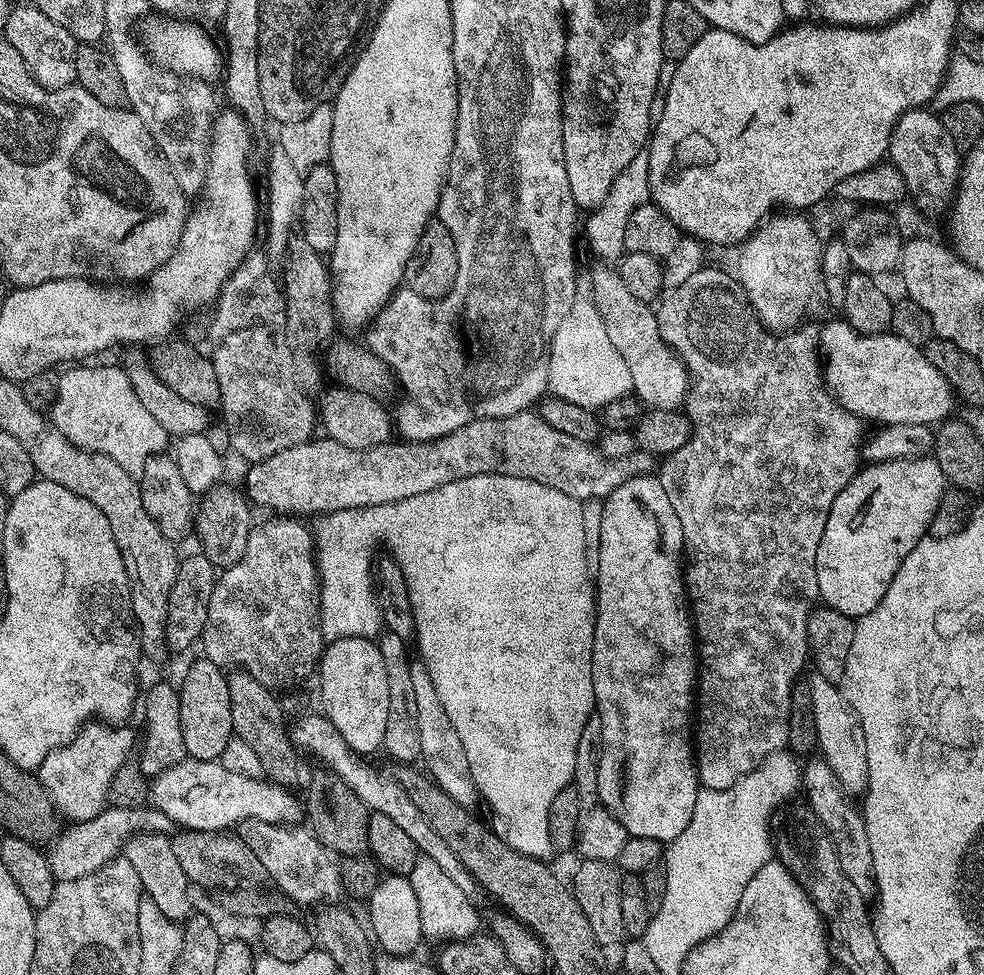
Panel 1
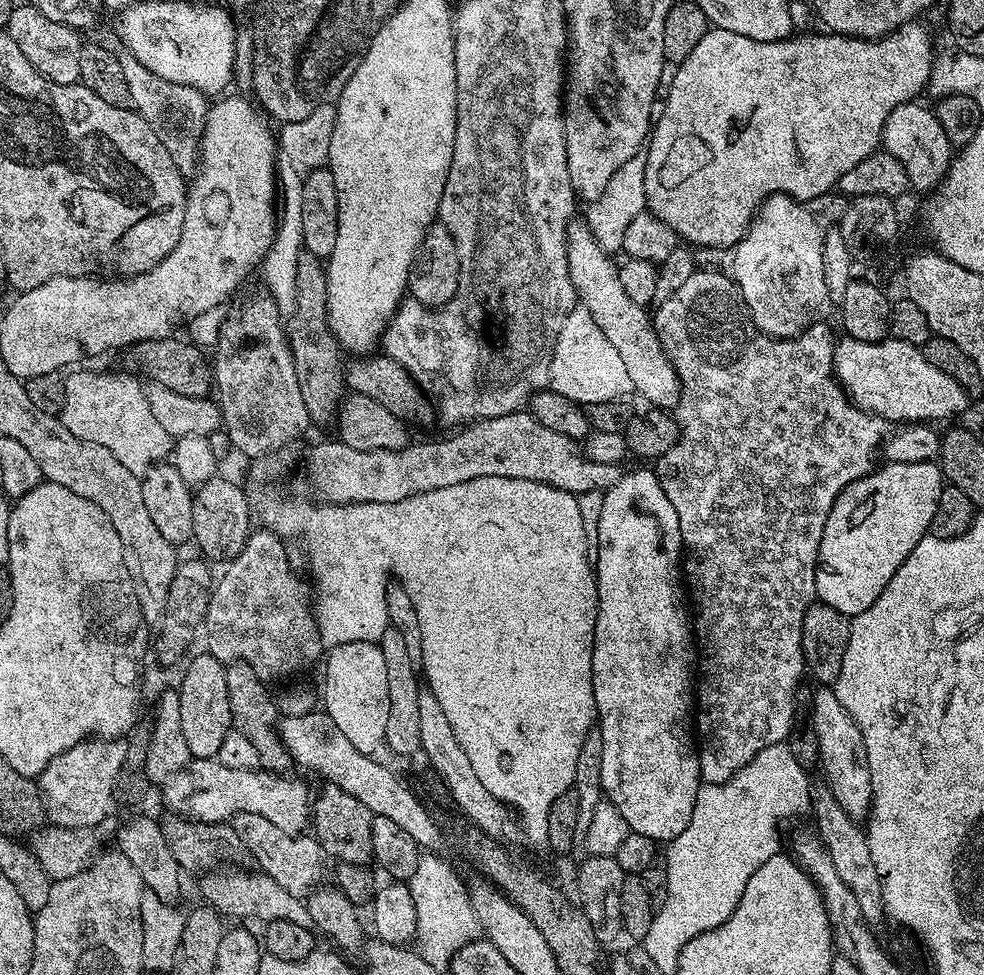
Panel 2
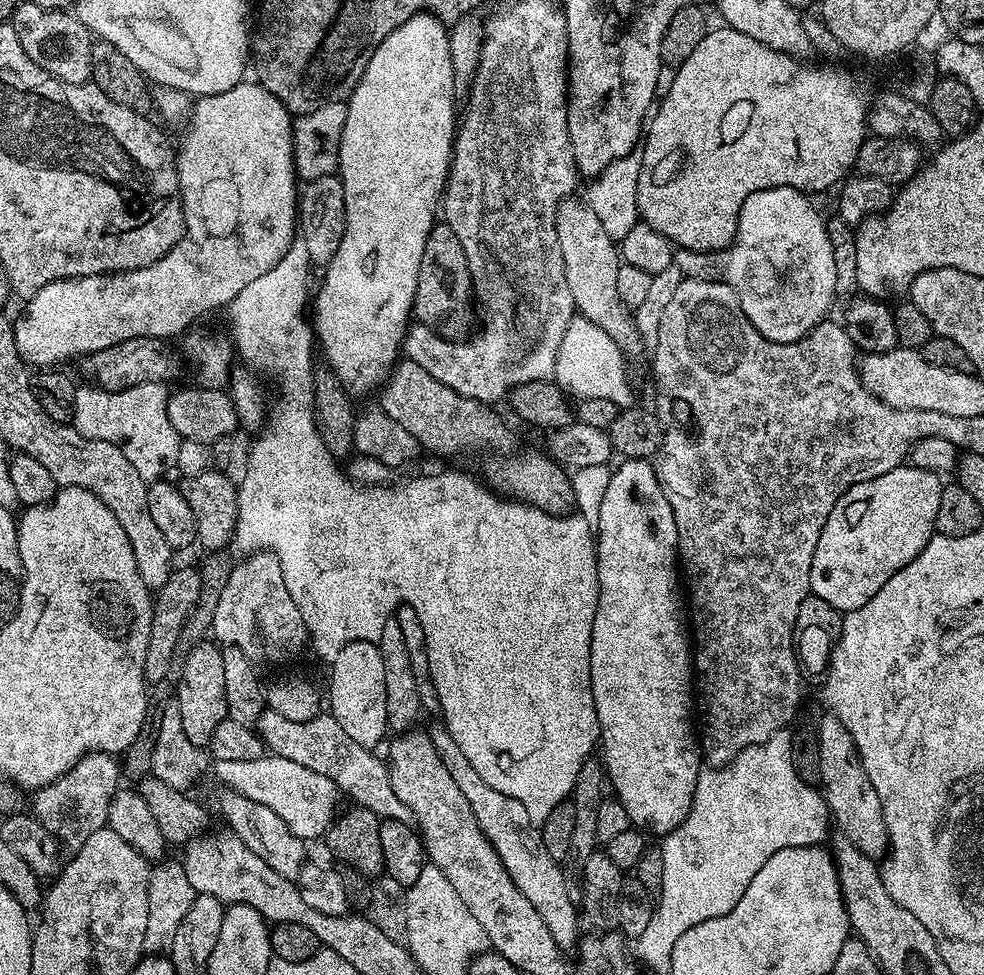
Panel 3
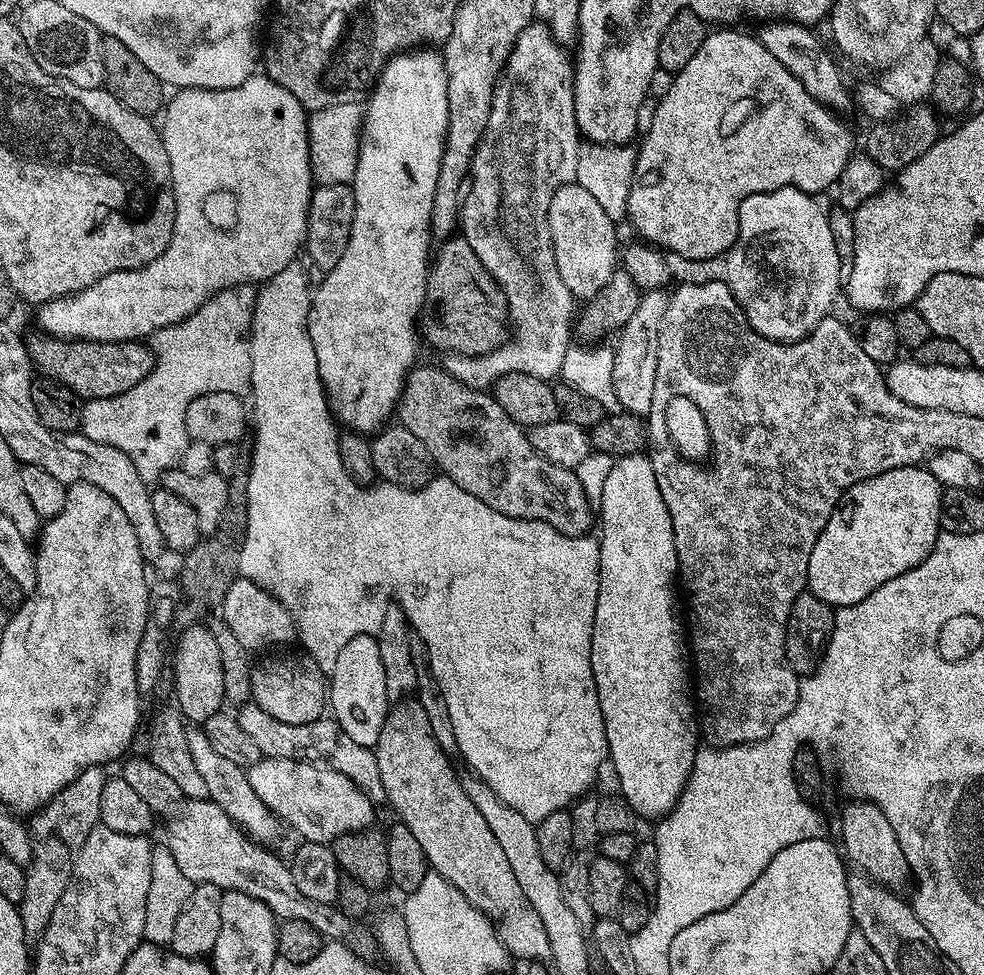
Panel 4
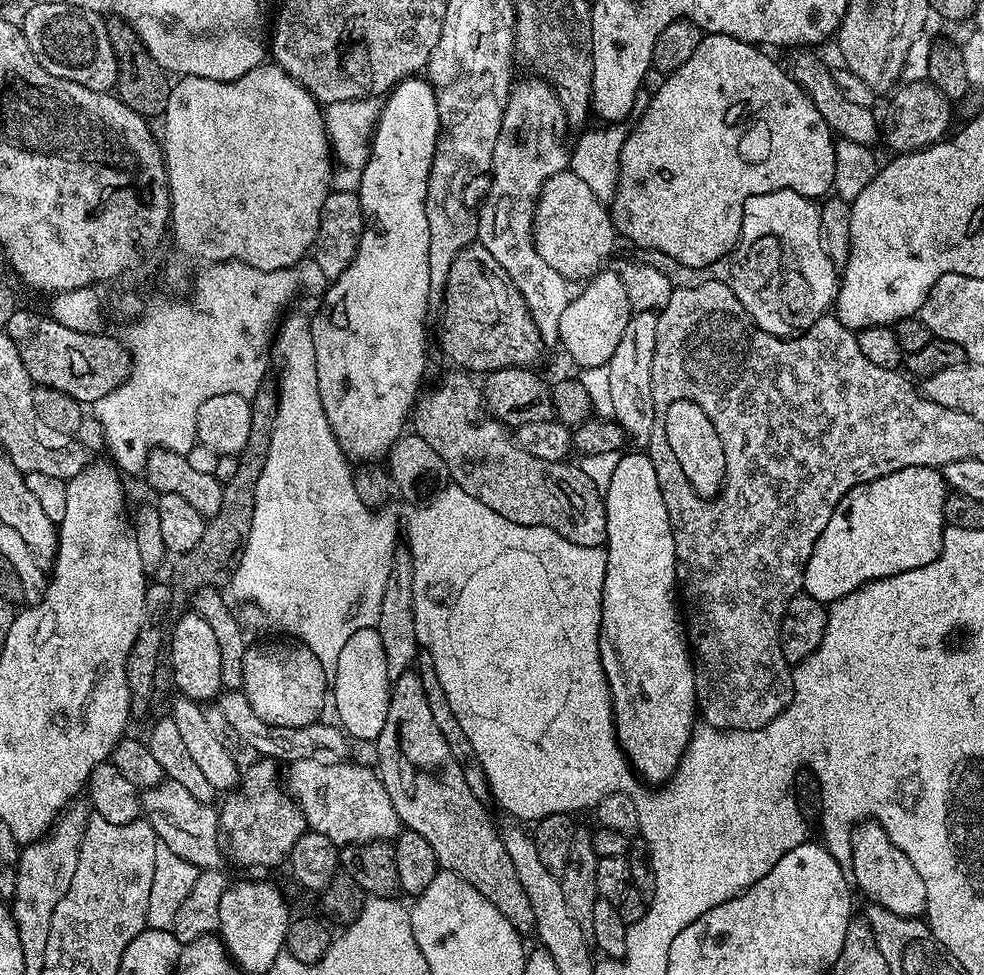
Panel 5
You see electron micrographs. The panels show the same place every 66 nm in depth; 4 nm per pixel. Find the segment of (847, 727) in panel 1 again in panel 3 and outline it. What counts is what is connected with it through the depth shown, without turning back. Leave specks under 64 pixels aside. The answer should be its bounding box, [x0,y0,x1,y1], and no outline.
[816,714,890,858]

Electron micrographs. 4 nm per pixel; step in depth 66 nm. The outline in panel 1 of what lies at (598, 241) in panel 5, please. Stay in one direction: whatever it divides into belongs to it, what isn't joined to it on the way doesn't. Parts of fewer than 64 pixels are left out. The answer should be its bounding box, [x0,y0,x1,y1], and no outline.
[590,270,688,409]

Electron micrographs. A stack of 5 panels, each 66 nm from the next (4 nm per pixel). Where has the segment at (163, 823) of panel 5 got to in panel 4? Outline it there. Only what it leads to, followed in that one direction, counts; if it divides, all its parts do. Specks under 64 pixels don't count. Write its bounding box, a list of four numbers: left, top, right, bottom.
[166,799,368,950]

